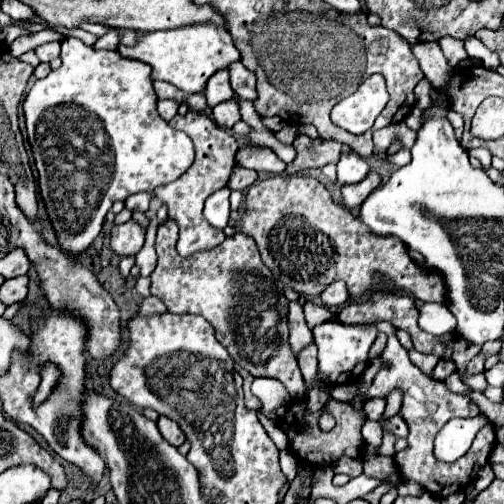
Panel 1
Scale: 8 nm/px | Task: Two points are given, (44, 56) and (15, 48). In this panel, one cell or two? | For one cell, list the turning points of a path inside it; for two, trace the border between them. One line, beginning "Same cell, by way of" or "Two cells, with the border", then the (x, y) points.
Two cells, with the border (34, 50), (35, 48), (38, 48), (39, 46), (42, 46), (43, 44), (47, 44), (49, 42), (60, 43)

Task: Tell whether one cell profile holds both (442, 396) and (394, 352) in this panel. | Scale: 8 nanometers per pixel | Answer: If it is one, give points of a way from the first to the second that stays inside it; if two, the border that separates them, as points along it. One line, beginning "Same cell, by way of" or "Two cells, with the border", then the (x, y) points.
Same cell, by way of (439, 399)

